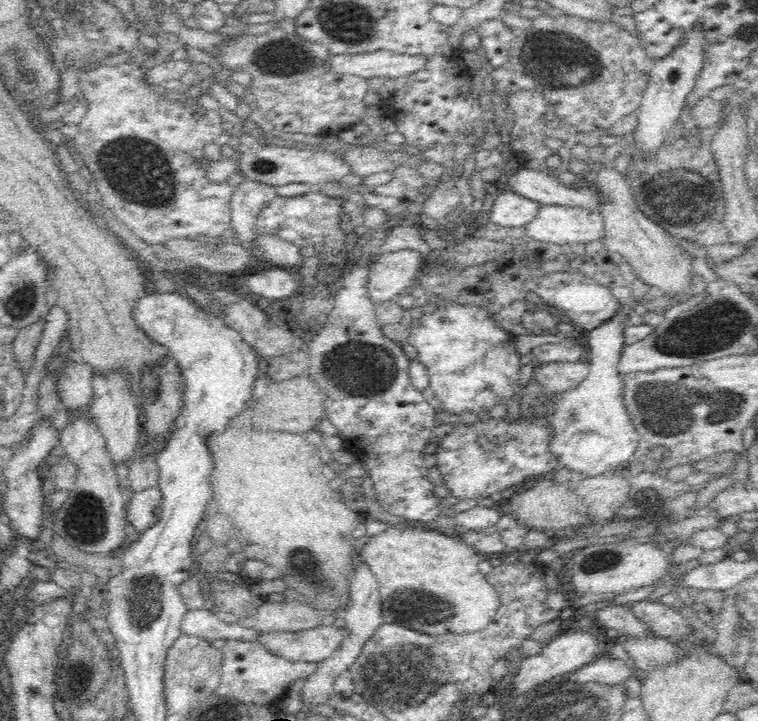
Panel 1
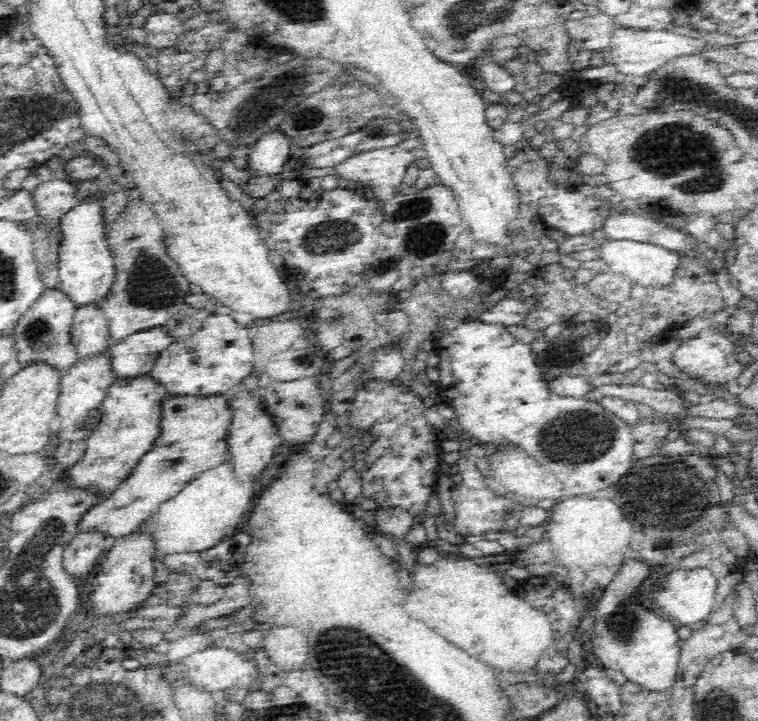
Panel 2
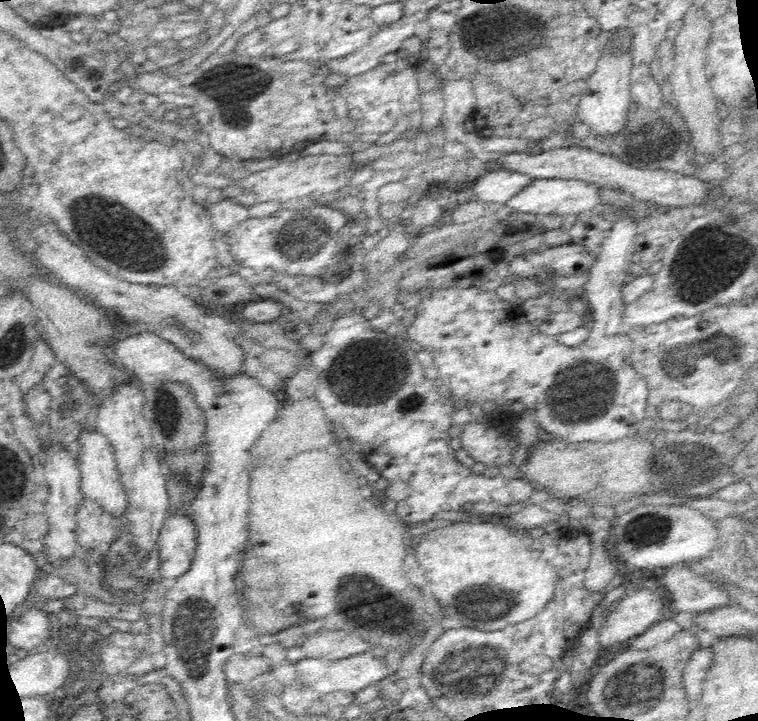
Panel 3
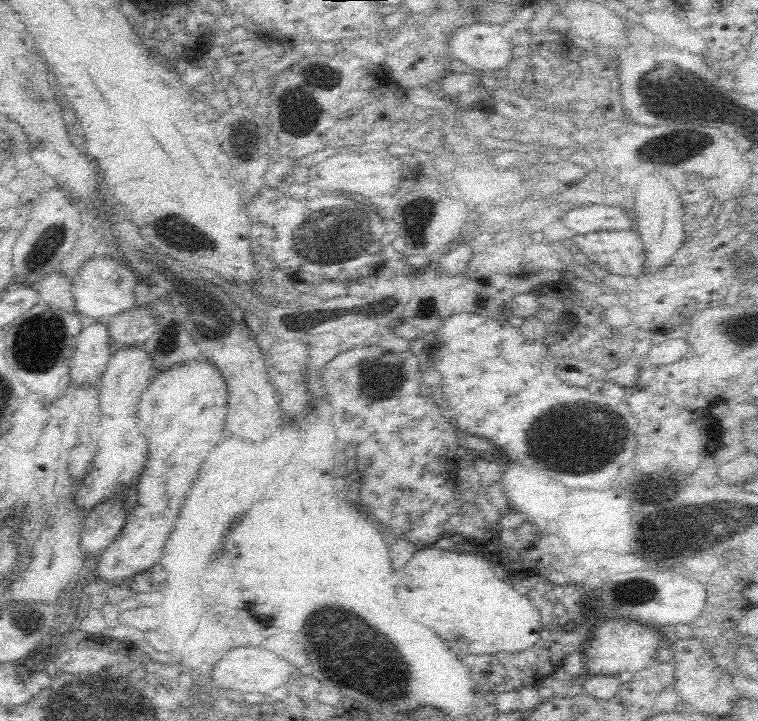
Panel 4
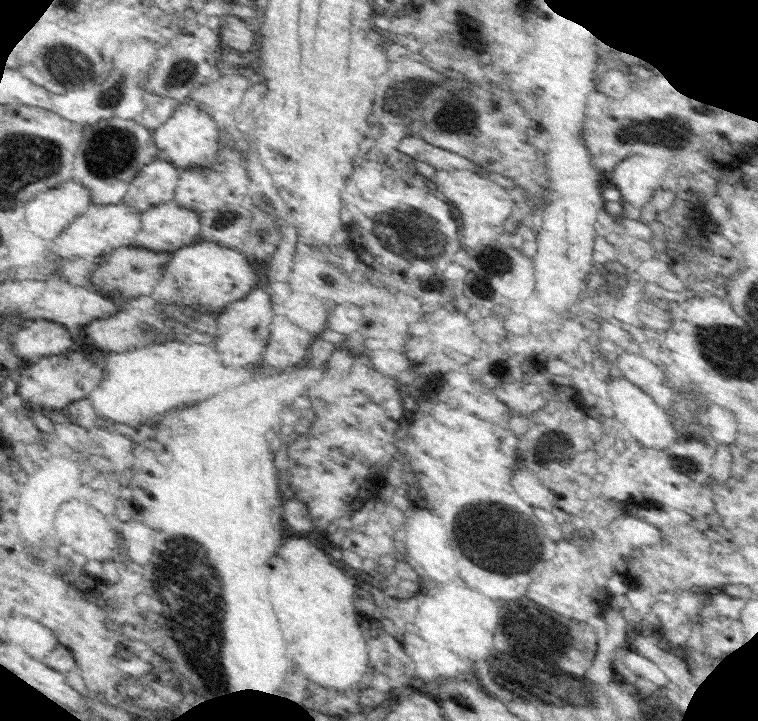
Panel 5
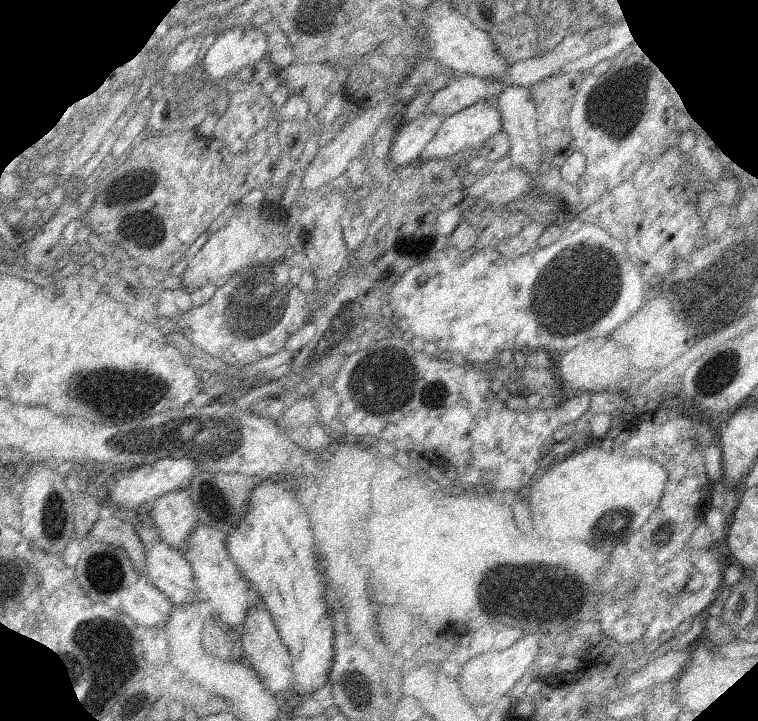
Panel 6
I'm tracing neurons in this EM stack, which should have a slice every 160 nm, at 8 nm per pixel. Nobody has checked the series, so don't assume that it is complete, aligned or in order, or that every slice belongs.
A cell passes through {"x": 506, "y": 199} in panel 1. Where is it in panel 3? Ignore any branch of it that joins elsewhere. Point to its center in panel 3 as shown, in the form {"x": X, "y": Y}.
{"x": 496, "y": 187}

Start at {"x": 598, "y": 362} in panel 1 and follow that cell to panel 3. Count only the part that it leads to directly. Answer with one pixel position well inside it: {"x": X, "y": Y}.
{"x": 486, "y": 350}

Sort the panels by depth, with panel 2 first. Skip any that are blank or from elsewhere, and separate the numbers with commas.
2, 5, 4, 6, 3, 1

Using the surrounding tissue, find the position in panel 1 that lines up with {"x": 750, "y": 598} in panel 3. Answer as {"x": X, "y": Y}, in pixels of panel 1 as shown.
{"x": 706, "y": 648}

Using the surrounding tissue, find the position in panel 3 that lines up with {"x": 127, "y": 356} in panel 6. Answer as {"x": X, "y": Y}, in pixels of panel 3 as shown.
{"x": 166, "y": 227}

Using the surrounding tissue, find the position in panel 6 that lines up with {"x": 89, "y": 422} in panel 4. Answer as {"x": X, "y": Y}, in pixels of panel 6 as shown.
{"x": 198, "y": 599}

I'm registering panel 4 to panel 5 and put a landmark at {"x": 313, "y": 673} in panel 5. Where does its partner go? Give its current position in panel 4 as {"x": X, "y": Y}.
{"x": 504, "y": 654}

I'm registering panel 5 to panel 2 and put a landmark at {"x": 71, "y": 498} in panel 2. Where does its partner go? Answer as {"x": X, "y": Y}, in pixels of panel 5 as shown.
{"x": 48, "y": 297}

